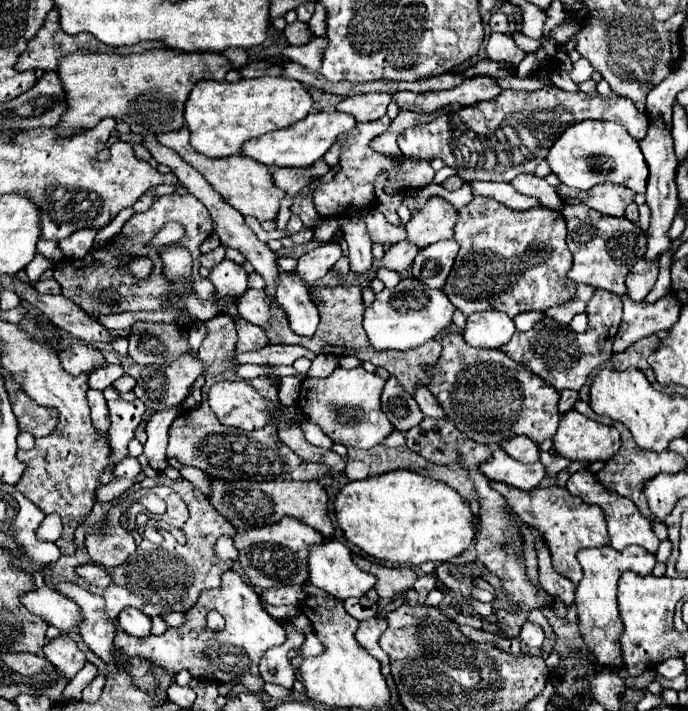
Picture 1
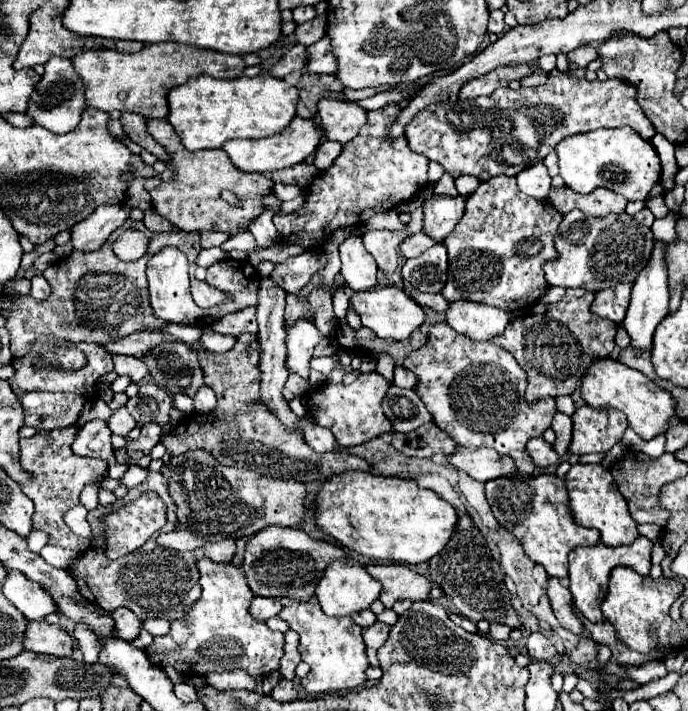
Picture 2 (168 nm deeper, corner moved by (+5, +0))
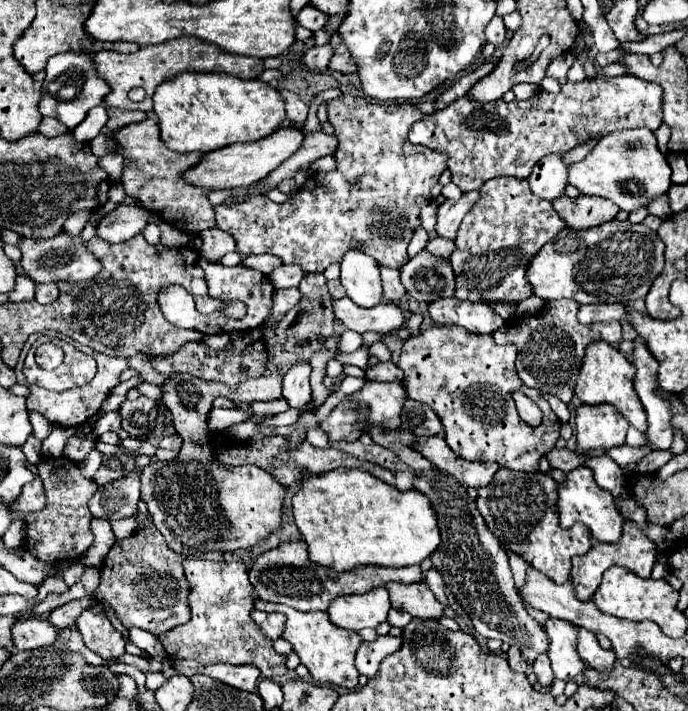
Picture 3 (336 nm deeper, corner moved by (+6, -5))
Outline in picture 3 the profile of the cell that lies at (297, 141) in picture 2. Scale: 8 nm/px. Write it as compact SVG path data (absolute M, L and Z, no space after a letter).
M288 126L282 130L276 130L274 134L270 134L268 138L256 140L256 142L244 142L244 144L230 144L224 148L218 148L210 154L204 154L202 160L194 166L188 168L186 174L182 174L182 178L192 184L192 186L200 186L200 188L210 188L210 190L222 190L222 188L240 188L240 186L252 186L256 182L260 182L262 178L266 178L274 168L278 168L288 156L292 156L300 144L302 144L304 136L300 132L300 128Z

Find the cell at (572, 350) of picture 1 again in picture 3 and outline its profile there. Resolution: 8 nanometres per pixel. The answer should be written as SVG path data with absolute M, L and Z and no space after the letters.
M554 300L546 302L544 310L534 316L514 316L506 320L504 330L494 332L494 340L498 344L516 344L518 358L516 358L516 372L520 380L528 388L536 388L542 392L550 392L558 396L562 402L570 404L574 396L576 376L582 366L584 350L590 342L606 340L612 346L620 342L620 322L600 322L584 326L576 320L578 302L574 300Z

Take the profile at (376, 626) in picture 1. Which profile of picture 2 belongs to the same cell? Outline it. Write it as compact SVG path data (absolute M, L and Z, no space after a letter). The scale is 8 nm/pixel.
M375 621L371 627L363 629L363 639L365 639L365 645L367 645L367 657L369 657L371 667L379 667L377 649L385 643L387 633L389 633L389 625L385 625L381 621Z

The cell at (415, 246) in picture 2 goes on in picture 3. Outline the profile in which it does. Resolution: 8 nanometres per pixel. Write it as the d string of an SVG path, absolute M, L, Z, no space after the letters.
M432 238L426 246L426 250L430 250L434 256L440 256L440 258L450 258L450 254L454 252L454 242L448 240L448 238Z

